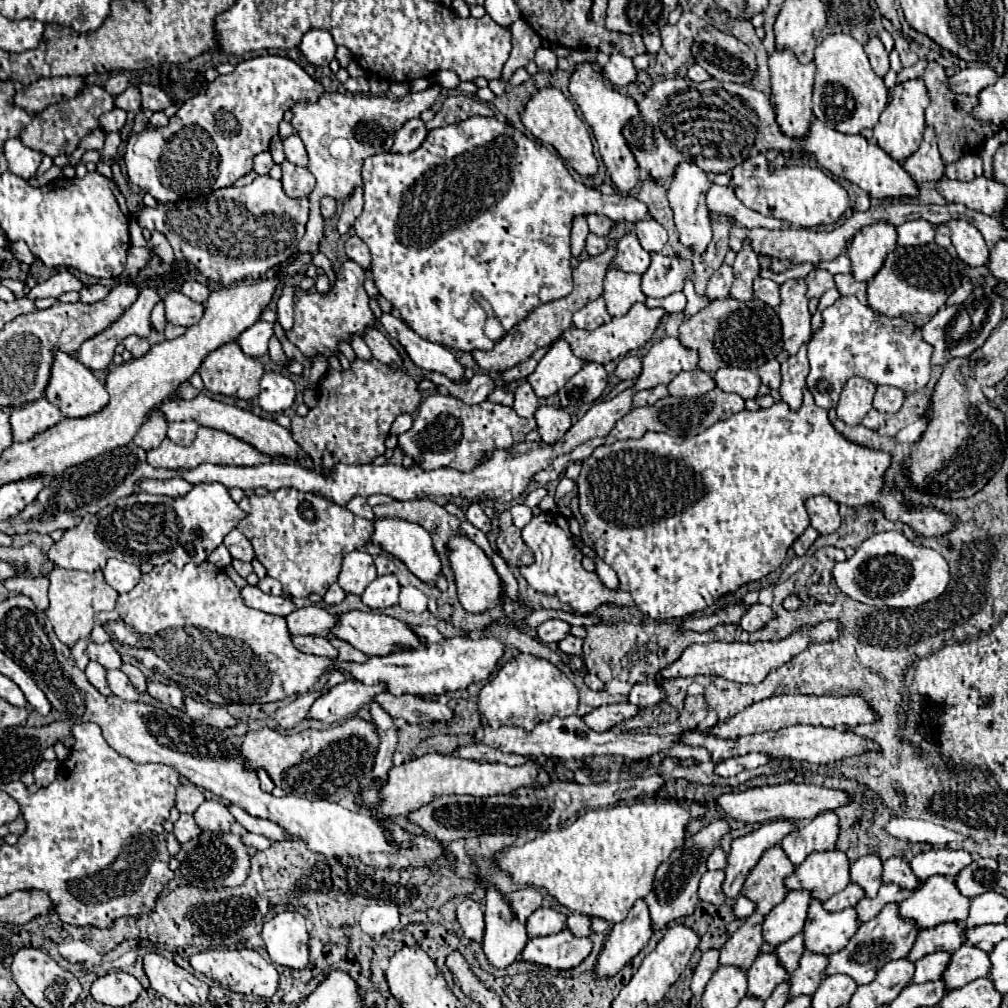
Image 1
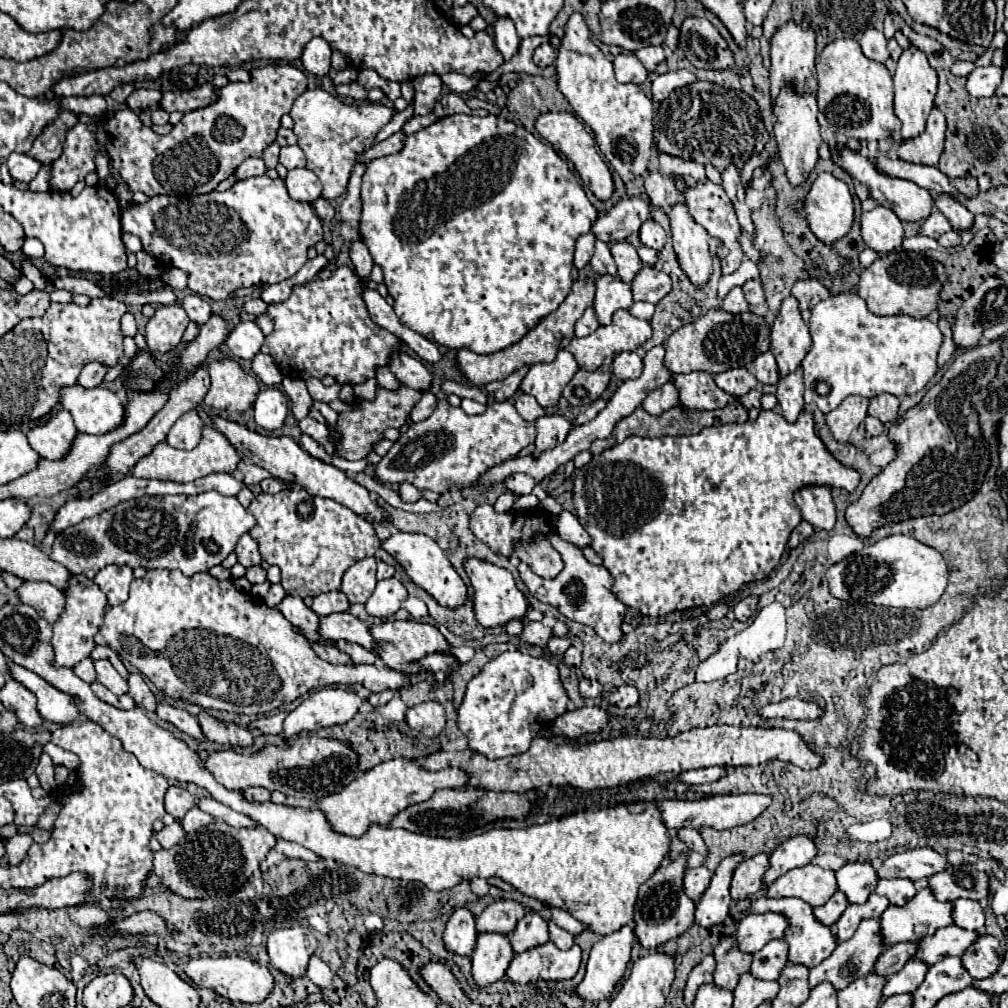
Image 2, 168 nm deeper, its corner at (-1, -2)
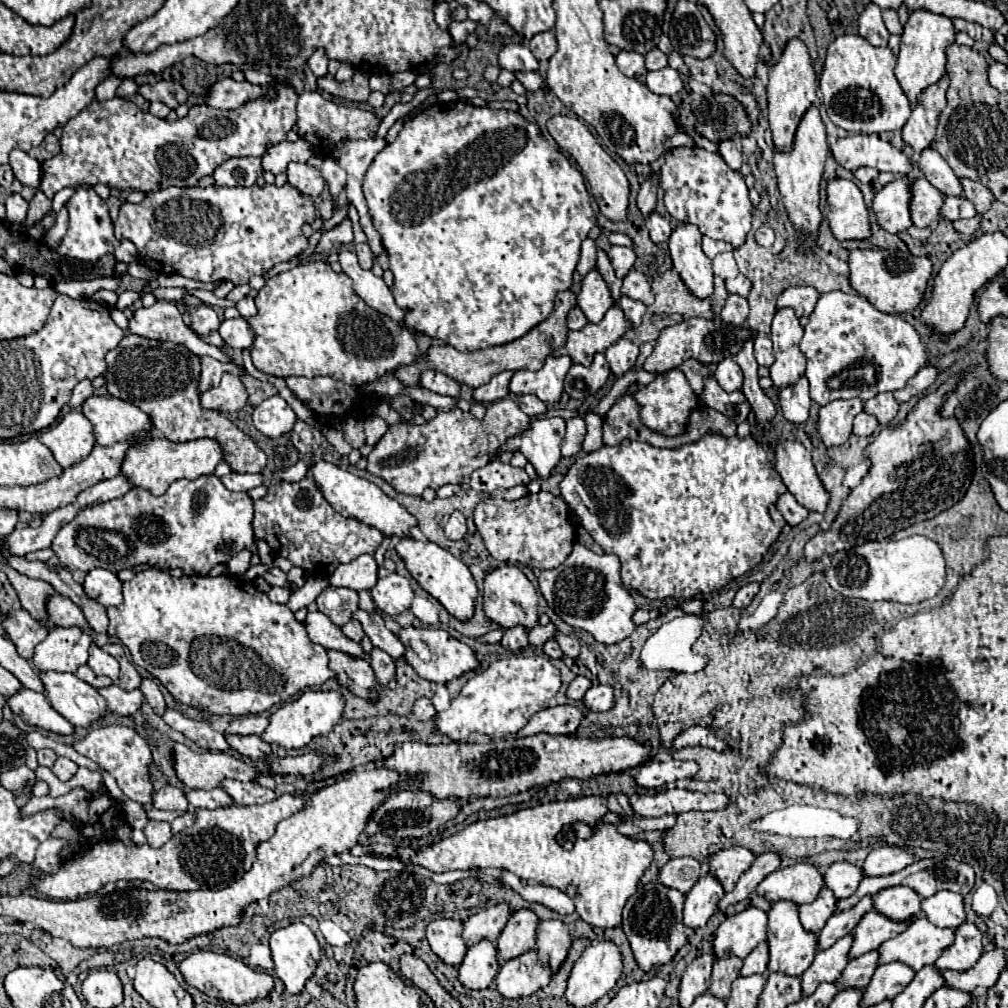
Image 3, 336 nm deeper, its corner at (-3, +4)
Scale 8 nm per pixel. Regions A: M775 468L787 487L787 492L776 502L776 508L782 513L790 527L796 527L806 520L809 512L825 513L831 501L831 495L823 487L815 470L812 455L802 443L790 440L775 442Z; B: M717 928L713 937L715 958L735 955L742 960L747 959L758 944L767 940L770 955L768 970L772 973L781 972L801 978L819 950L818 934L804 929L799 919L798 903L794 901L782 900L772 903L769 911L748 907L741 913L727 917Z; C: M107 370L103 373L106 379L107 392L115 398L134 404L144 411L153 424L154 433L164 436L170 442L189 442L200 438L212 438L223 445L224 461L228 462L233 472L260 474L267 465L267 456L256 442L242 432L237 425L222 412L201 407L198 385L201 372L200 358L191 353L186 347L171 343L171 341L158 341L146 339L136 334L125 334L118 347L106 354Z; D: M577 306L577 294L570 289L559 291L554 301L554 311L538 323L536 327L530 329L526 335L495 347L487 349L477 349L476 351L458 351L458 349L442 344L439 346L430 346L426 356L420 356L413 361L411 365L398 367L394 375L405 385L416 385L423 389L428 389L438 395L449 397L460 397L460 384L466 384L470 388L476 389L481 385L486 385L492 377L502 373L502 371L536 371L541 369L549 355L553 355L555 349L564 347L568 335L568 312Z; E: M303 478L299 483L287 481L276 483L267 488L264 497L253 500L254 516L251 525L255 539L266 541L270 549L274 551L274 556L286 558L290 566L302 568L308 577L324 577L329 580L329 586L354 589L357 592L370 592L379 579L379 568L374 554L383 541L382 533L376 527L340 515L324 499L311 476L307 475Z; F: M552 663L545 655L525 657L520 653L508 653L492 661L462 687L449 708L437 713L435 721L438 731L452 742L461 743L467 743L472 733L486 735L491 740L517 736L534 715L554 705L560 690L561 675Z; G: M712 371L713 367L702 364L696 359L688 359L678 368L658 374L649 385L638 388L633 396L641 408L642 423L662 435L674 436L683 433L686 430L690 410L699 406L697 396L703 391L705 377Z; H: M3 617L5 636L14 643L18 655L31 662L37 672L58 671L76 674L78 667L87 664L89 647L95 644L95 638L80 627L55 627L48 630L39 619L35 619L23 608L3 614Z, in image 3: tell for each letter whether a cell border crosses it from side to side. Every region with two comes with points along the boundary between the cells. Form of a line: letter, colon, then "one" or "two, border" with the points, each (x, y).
A: two, border (787, 492), (798, 501), (808, 512)
B: two, border (767, 911), (766, 925), (767, 939)
C: one
D: two, border (419, 383), (419, 375), (426, 368), (434, 368), (447, 374), (459, 384)
E: two, border (373, 555), (369, 552), (363, 552), (352, 560), (340, 564), (329, 576), (329, 579)
F: one
G: two, border (676, 368), (683, 374), (696, 396)
H: two, border (49, 630), (35, 647), (30, 659), (31, 661)

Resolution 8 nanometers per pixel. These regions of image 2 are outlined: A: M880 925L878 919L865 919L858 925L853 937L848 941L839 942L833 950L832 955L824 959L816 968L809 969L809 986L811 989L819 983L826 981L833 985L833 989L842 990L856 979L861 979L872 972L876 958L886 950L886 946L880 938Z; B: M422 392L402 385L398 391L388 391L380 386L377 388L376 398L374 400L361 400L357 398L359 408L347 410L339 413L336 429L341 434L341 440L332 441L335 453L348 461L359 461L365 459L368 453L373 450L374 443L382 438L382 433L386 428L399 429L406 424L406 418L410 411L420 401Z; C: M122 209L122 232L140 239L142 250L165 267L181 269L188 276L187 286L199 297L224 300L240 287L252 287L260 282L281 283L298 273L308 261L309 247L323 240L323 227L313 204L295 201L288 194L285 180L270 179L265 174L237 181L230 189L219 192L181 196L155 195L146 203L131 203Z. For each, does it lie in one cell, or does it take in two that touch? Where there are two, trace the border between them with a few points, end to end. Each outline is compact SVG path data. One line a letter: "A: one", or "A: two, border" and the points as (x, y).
A: one
B: one
C: one

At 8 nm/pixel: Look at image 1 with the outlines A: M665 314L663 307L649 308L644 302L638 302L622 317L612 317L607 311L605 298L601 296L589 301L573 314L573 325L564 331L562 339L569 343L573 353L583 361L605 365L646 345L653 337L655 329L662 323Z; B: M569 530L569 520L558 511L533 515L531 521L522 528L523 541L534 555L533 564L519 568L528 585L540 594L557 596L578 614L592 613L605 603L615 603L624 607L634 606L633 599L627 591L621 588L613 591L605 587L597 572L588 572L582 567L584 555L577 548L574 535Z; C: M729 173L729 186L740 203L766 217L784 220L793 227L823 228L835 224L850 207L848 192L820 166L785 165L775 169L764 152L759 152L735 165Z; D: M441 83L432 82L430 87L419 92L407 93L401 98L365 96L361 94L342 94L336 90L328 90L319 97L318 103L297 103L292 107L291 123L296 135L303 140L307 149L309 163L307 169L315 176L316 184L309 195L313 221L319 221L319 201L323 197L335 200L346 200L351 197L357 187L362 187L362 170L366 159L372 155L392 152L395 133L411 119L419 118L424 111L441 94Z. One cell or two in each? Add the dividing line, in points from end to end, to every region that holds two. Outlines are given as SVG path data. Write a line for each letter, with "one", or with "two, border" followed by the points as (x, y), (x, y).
A: two, border (612, 317), (608, 322), (600, 324), (591, 330), (573, 325)
B: one
C: one
D: one

